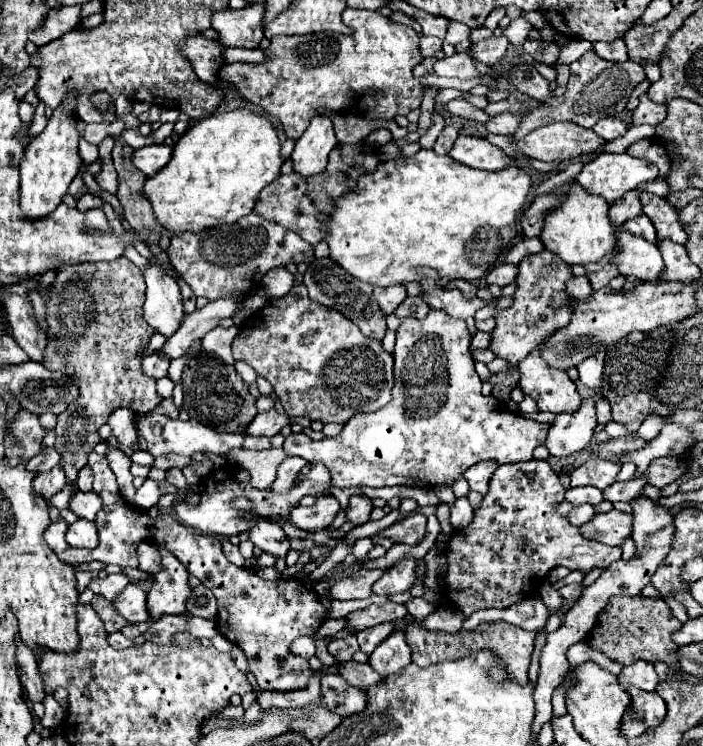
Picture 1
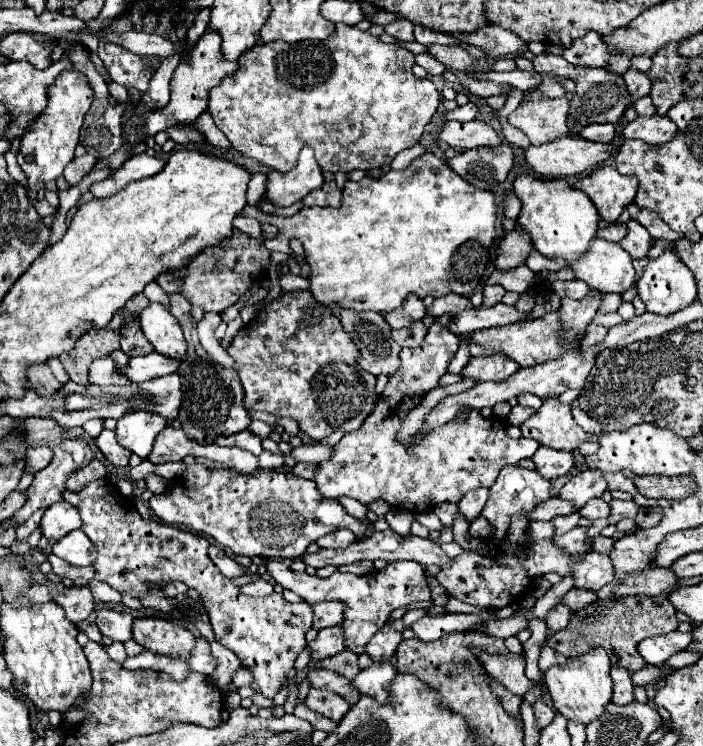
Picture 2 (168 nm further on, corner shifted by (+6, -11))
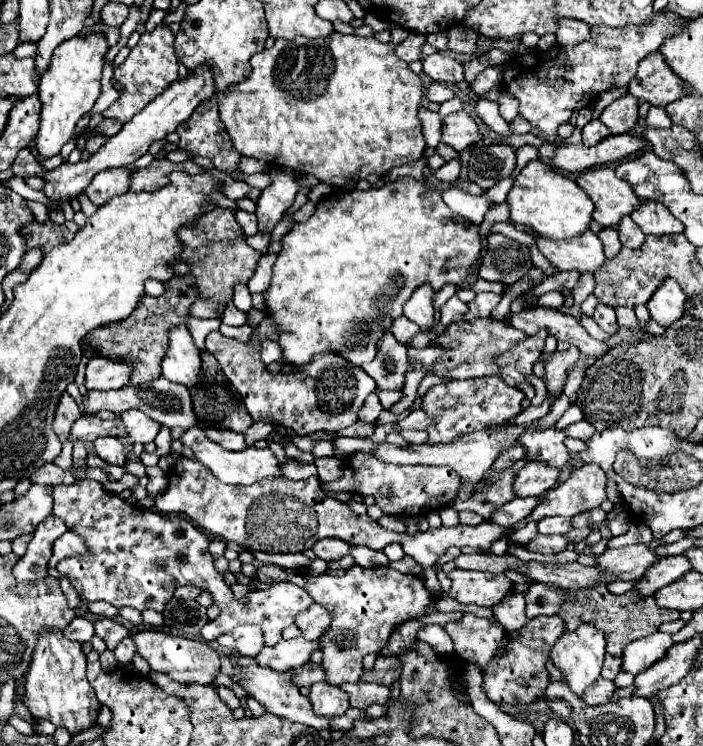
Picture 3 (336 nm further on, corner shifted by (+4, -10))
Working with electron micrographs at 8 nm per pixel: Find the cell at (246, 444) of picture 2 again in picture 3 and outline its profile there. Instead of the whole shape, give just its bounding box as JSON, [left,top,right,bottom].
[205,431,249,451]

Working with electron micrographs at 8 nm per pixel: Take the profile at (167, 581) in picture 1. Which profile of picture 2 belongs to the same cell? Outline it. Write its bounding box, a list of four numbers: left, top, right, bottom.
[133,618,195,660]

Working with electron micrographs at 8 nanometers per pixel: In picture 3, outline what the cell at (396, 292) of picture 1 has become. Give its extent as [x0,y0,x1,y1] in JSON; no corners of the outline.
[403,285,435,329]

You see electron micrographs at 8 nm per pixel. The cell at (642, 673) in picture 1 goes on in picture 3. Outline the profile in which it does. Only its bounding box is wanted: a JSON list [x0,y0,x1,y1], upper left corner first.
[583,677,617,705]

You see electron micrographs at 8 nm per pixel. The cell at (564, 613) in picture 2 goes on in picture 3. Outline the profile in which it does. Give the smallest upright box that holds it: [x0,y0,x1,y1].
[483,615,565,705]

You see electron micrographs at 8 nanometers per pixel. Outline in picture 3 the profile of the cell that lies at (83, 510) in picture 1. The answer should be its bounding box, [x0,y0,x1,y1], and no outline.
[15,515,69,581]

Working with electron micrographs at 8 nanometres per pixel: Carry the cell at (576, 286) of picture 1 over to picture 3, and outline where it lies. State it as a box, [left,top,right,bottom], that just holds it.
[529,271,579,295]

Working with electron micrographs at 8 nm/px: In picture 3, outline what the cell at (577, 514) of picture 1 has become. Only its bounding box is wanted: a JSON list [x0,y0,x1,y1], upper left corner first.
[539,517,573,535]

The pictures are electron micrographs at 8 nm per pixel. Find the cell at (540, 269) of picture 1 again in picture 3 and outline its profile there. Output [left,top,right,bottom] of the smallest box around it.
[421,377,523,443]

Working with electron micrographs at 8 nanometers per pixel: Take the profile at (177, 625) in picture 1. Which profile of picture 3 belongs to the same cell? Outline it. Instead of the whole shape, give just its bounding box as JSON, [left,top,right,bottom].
[221,655,329,729]

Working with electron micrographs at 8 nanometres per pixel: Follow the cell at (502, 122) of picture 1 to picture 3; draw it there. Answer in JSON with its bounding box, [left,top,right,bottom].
[443,111,481,151]

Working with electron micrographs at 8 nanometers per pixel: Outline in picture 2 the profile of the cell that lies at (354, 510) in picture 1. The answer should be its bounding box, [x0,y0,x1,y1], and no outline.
[315,528,355,548]

